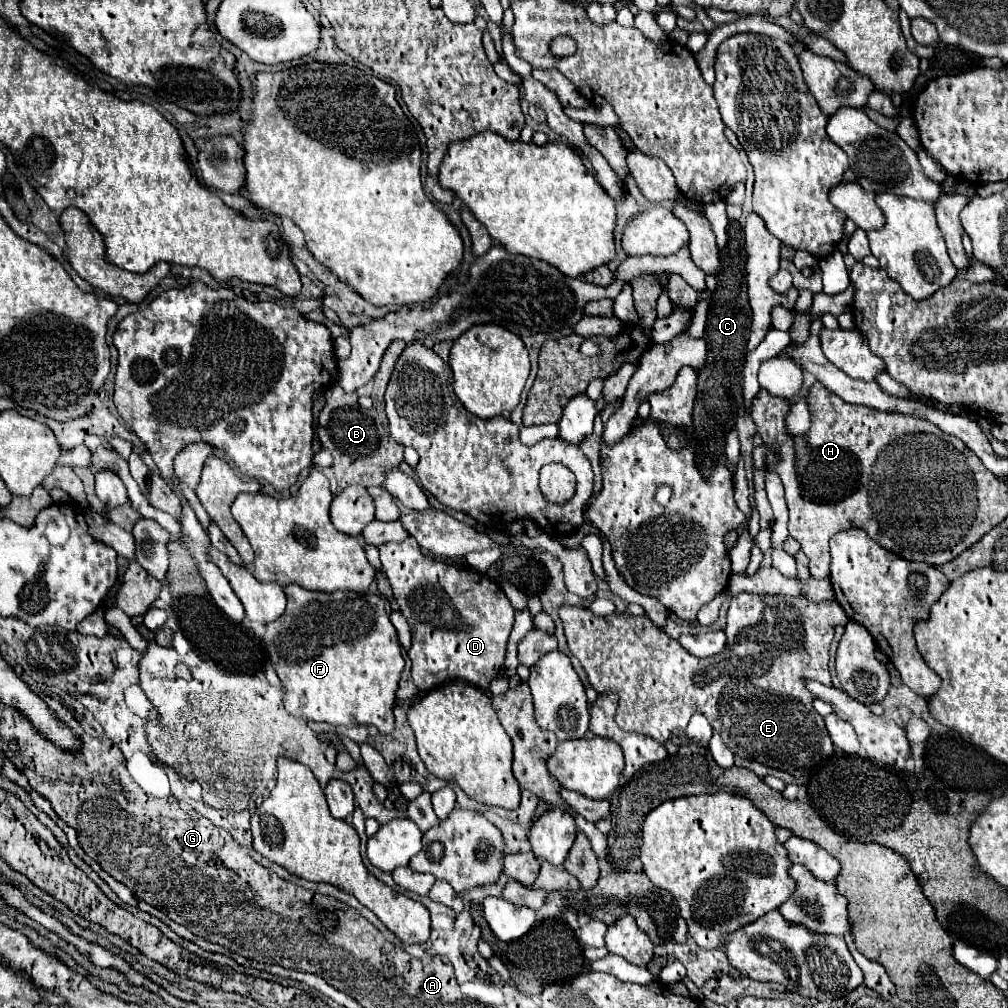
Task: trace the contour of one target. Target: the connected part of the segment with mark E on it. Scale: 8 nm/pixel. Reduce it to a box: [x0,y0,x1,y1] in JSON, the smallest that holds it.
[559,593,849,777]

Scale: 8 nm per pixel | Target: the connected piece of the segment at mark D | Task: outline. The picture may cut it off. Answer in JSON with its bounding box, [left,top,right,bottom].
[379,537,515,691]

